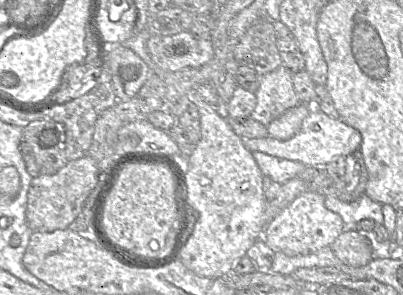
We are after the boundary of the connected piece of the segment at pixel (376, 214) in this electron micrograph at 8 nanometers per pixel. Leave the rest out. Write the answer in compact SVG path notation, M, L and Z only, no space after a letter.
M367 194L352 202L345 202L336 196L326 196L325 206L343 218L344 231L356 230L357 223L364 219L372 219L377 224L384 225L382 204Z

